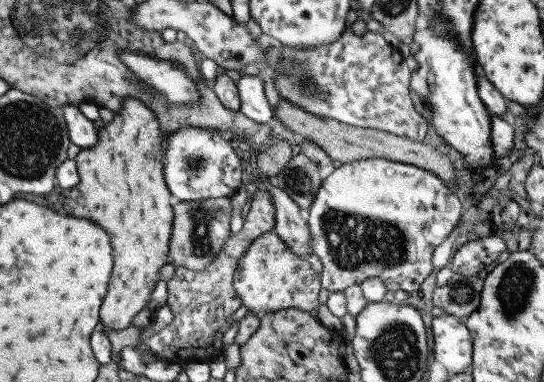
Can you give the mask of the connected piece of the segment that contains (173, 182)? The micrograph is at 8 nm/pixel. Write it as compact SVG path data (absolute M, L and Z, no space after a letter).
M183 127L173 131L163 154L163 179L174 202L230 197L242 182L240 160L218 131Z

